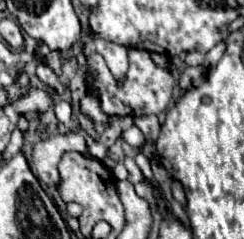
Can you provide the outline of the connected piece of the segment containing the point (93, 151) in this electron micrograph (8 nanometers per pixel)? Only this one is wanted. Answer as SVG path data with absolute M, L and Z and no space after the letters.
M103 135L99 137L99 139L95 139L89 147L87 147L87 153L85 155L89 155L89 157L93 157L93 159L105 159L105 155L107 155L107 143L105 143L105 139L103 139Z

